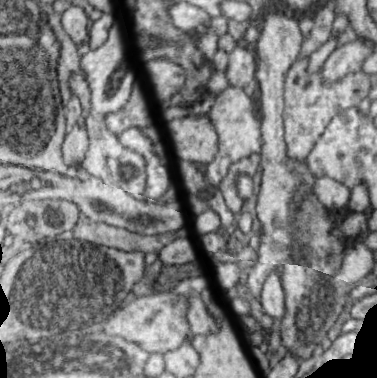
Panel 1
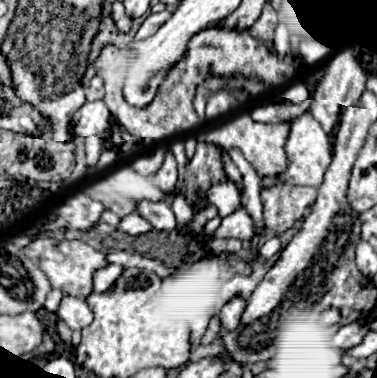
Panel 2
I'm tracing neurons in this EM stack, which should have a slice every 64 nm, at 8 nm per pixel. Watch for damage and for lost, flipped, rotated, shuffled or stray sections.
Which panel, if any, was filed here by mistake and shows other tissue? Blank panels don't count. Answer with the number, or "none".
none

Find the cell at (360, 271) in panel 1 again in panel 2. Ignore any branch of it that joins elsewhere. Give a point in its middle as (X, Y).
(345, 339)

